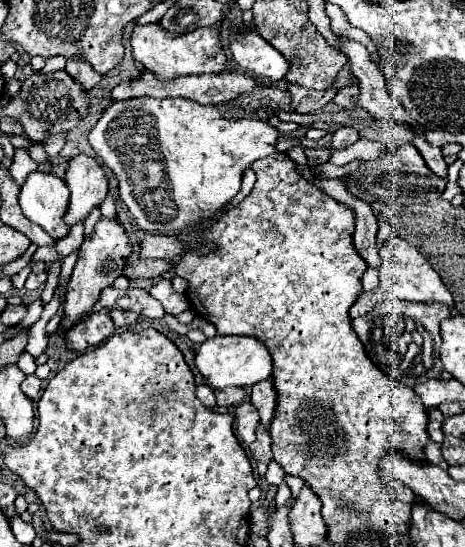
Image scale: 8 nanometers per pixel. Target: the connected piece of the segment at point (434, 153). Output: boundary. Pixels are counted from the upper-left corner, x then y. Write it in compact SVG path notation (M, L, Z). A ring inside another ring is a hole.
M415 136L413 146L415 146L415 148L421 152L421 156L423 156L425 164L431 168L431 172L433 172L435 176L447 178L447 164L445 164L445 160L443 160L441 148L429 146L429 144L425 142L425 138L421 138L421 136Z

